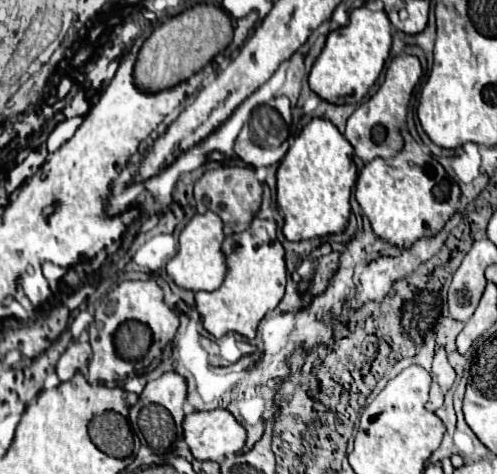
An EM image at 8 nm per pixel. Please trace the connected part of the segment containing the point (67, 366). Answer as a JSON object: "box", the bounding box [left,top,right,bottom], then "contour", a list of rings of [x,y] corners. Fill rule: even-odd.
{"box":[56,342,90,382],"contour":[[[74,342],[68,346],[68,350],[60,356],[60,360],[56,362],[56,374],[60,378],[60,382],[66,382],[70,380],[76,372],[80,372],[88,360],[90,360],[90,344],[80,344],[80,342]]]}

